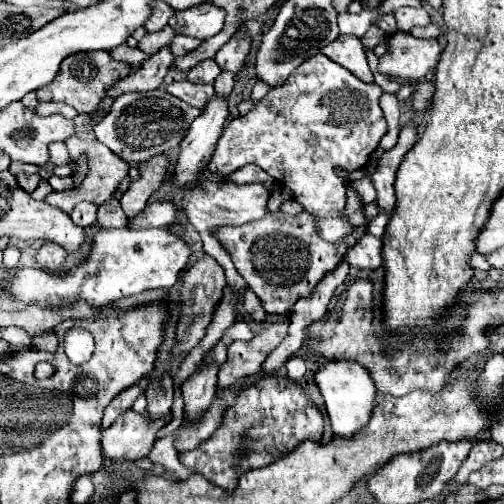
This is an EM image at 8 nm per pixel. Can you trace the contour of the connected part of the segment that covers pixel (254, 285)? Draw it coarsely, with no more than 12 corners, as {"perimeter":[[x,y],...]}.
{"perimeter":[[348,188],[350,236],[316,232],[308,212],[278,212],[278,228],[220,228],[216,236],[268,314],[334,270],[364,234]]}

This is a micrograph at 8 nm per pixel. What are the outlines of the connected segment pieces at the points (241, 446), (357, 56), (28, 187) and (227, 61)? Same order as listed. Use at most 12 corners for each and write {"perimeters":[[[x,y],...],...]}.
{"perimeters":[[[262,378],[236,396],[206,442],[200,474],[240,474],[304,440],[320,410],[298,382]],[[338,36],[322,52],[362,82],[374,82],[358,38]],[[18,174],[24,192],[32,192],[40,180],[38,174]],[[234,36],[216,52],[222,70],[238,74],[252,40]]]}

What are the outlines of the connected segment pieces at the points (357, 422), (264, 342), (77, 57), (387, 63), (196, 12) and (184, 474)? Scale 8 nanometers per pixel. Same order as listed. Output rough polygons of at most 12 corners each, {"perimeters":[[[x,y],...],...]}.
{"perimeters":[[[326,360],[314,380],[334,436],[368,424],[376,386],[364,366]],[[288,322],[262,324],[234,342],[218,372],[218,388],[256,374],[288,336]],[[108,52],[62,60],[40,102],[96,112],[104,92],[132,72]],[[396,32],[378,60],[384,76],[424,80],[438,40]],[[212,4],[174,12],[176,34],[208,40],[224,26],[226,12]],[[170,434],[156,440],[146,456],[152,464],[160,464],[178,480],[194,474],[178,462]]]}

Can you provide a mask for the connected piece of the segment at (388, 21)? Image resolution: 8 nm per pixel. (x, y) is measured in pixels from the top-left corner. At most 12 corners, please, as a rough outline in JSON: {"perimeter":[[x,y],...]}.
{"perimeter":[[380,14],[374,20],[378,28],[396,32],[394,14]]}

